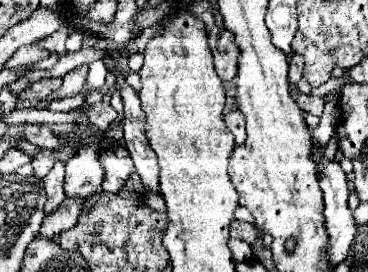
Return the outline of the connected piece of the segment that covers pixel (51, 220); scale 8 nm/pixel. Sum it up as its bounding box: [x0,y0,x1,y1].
[37,198,85,238]

